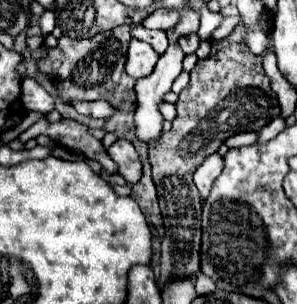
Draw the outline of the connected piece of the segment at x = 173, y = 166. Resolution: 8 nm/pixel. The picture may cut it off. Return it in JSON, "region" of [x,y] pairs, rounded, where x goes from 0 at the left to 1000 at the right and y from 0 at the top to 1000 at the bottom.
{"region":[[[791,92],[785,112],[751,138],[751,151],[717,151],[704,191],[670,197],[643,230],[636,276],[609,296],[603,329],[589,336],[596,388],[576,401],[576,428],[549,434],[535,461],[502,467],[502,533],[515,559],[515,599],[535,638],[535,678],[556,730],[556,776],[542,803],[542,908],[529,941],[549,947],[582,921],[657,914],[677,875],[677,645],[650,599],[650,566],[670,539],[724,500],[771,447],[798,434],[859,434],[939,382],[939,342],[926,303],[899,270],[872,184],[832,171],[832,151],[811,132],[818,92]]]}

